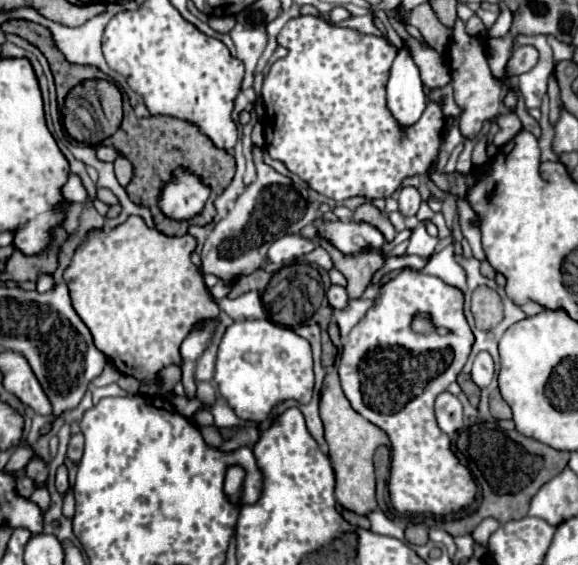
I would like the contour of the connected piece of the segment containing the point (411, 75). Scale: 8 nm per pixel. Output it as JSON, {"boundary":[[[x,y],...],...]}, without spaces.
{"boundary":[[[407,49],[397,53],[391,67],[391,77],[387,83],[387,107],[401,129],[415,125],[427,107],[427,95],[423,91],[419,69]]]}

